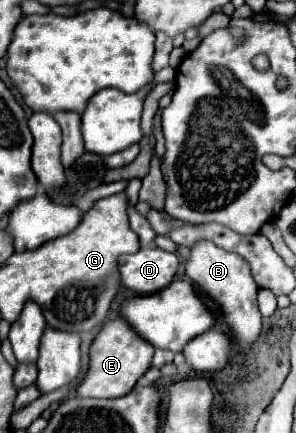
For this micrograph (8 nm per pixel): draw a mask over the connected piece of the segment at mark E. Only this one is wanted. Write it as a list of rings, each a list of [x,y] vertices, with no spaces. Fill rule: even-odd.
[[[115,319],[103,325],[99,335],[95,337],[91,345],[91,365],[87,371],[87,377],[77,387],[79,397],[123,397],[127,395],[137,379],[151,367],[155,347],[149,345],[143,337],[131,329],[131,325],[125,319]]]

